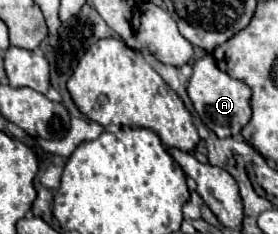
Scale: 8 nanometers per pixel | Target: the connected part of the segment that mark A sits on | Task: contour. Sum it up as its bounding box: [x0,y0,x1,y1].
[188,53,252,137]

